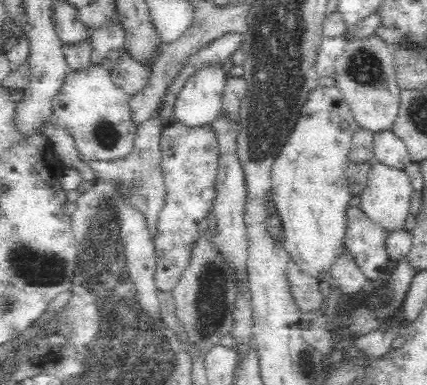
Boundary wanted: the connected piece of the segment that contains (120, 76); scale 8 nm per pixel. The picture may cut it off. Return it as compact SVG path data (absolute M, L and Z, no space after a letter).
M124 48L119 50L119 58L113 62L109 75L119 89L133 95L147 82L149 66L142 60L135 59L128 51Z

